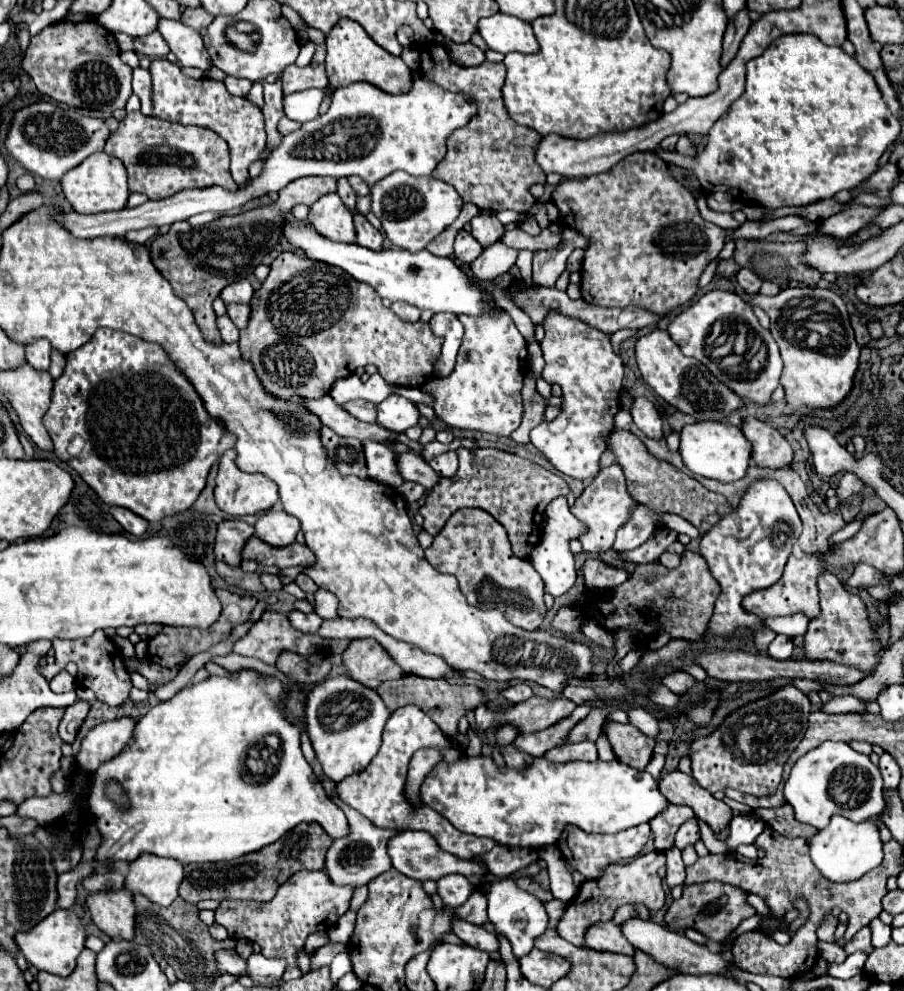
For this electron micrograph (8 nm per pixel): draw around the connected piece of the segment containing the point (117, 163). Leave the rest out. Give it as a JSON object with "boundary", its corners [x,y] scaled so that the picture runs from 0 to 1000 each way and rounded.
{"boundary":[[[107,153],[107,155],[98,157],[96,161],[92,161],[85,170],[76,172],[67,180],[67,190],[70,190],[70,196],[72,196],[74,204],[87,216],[107,216],[107,214],[116,214],[116,212],[136,212],[140,208],[140,202],[143,202],[138,168],[134,165],[134,161],[129,161],[129,159],[125,159],[116,153]]]}

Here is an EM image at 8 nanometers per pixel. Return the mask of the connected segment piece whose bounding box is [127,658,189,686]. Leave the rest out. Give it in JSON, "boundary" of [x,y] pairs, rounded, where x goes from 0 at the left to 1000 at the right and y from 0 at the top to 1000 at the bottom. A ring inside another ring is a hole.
{"boundary":[[[140,664],[140,668],[143,668],[152,678],[156,678],[156,680],[167,688],[167,690],[174,690],[174,692],[189,688],[189,686],[191,686],[191,682],[198,678],[198,674],[200,674],[207,666],[209,666],[209,664],[200,666],[196,672],[191,672],[191,674],[187,676],[187,674],[178,674],[178,672],[174,672],[174,670],[165,670],[165,668],[154,670],[149,664]]]}

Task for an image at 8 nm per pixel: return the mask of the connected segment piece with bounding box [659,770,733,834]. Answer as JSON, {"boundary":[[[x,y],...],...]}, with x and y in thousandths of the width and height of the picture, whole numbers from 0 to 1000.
{"boundary":[[[751,777],[736,781],[729,789],[729,797],[738,805],[738,809],[762,813],[769,823],[784,831],[791,842],[802,838],[811,825],[809,815],[802,809],[791,807],[787,799],[778,797],[764,781],[756,781]]]}

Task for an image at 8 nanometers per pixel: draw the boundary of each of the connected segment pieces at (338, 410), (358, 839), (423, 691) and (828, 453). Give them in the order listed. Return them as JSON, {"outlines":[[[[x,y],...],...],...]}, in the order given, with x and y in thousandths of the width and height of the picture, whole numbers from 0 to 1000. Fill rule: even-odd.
{"outlines":[[[[362,398],[353,404],[333,404],[348,420],[353,420],[353,424],[364,430],[366,434],[371,434],[373,438],[384,438],[397,444],[417,444],[417,446],[437,446],[437,440],[421,432],[419,428],[406,428],[406,426],[397,426],[395,422],[386,420],[386,416],[382,416],[375,408],[371,408],[371,404]]],[[[368,797],[366,807],[382,819],[382,823],[386,827],[386,834],[388,834],[388,842],[384,846],[377,846],[377,848],[368,850],[368,854],[362,860],[360,880],[366,882],[368,892],[402,894],[408,888],[413,888],[415,884],[419,884],[419,882],[424,882],[426,878],[433,876],[433,866],[428,862],[428,850],[430,850],[430,846],[435,846],[439,842],[439,838],[428,838],[428,836],[419,836],[415,831],[406,831],[406,825],[402,821],[397,821],[395,817],[390,817],[382,809],[377,809],[373,797]]],[[[448,682],[444,686],[433,686],[424,688],[417,694],[419,702],[426,704],[426,710],[433,716],[439,716],[441,712],[450,710],[461,710],[483,733],[492,743],[503,743],[506,741],[506,729],[517,716],[525,716],[530,708],[534,708],[534,700],[528,692],[499,692],[494,686],[470,686],[466,682]]],[[[893,430],[890,442],[899,458],[902,476],[906,480],[919,482],[926,476],[941,476],[941,472],[948,470],[946,462],[915,434],[904,430]]]]}

